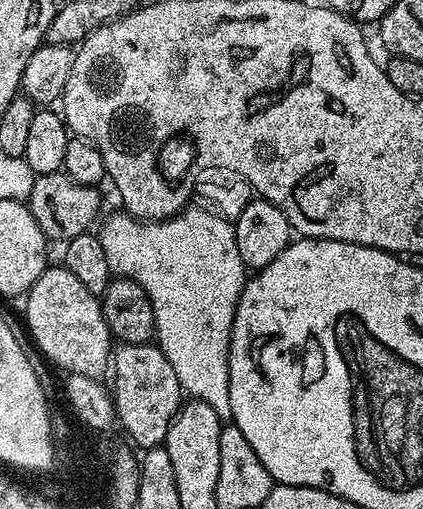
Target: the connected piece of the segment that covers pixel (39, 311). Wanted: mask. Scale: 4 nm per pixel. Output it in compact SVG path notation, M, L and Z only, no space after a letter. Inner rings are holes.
M49 267L32 284L26 294L28 306L24 317L36 345L65 374L81 373L97 379L103 378L110 369L114 352L114 338L108 330L104 312L100 309L100 297L86 291L75 275L63 267Z

